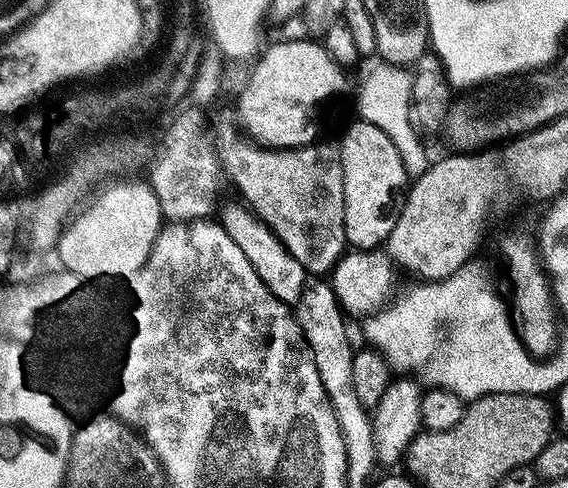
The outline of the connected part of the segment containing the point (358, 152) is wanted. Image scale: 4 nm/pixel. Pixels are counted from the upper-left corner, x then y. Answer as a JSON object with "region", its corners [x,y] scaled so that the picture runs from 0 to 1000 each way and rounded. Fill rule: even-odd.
{"region":[[[625,250],[602,293],[609,373],[609,488],[621,510],[658,516],[674,510],[694,480],[708,412],[722,383],[722,363],[701,316],[701,299],[680,283],[665,258]]]}

